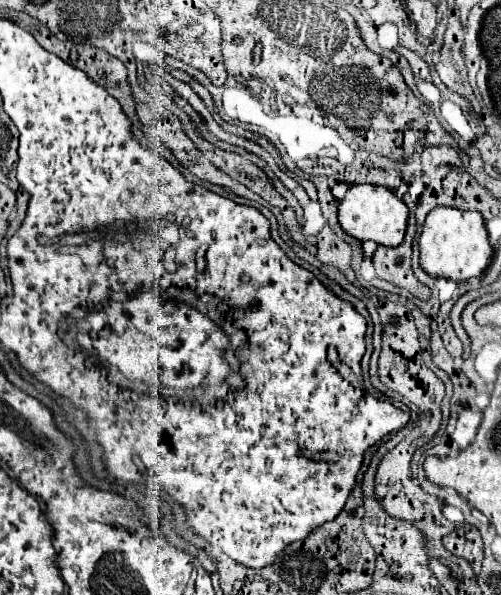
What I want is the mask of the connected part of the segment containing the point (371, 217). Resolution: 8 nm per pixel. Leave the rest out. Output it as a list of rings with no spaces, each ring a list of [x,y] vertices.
[[[356,184],[348,190],[346,198],[338,204],[338,222],[342,230],[360,242],[372,240],[382,246],[398,246],[406,232],[406,220],[408,220],[406,204],[400,198],[396,198],[392,190],[384,186]]]

